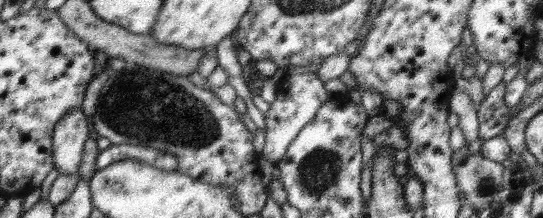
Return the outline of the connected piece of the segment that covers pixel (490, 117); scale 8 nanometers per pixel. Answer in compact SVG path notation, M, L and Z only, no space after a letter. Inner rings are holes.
M503 80L491 92L489 97L485 98L483 104L476 110L479 121L478 138L484 140L502 135L513 115L512 108L505 104L505 86Z

